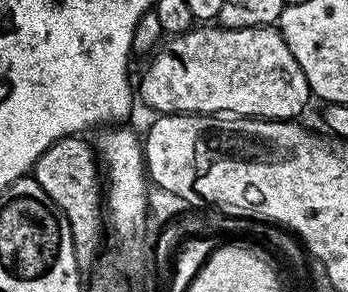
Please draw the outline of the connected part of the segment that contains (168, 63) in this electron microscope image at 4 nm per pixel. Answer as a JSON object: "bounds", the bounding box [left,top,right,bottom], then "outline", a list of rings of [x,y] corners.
{"bounds":[136,26,312,120],"outline":[[[195,26],[189,32],[169,37],[149,57],[150,65],[142,72],[142,81],[137,81],[136,92],[158,114],[181,114],[184,116],[255,116],[258,120],[294,120],[312,100],[304,70],[292,58],[288,42],[284,42],[277,27],[223,28],[221,26]]]}

